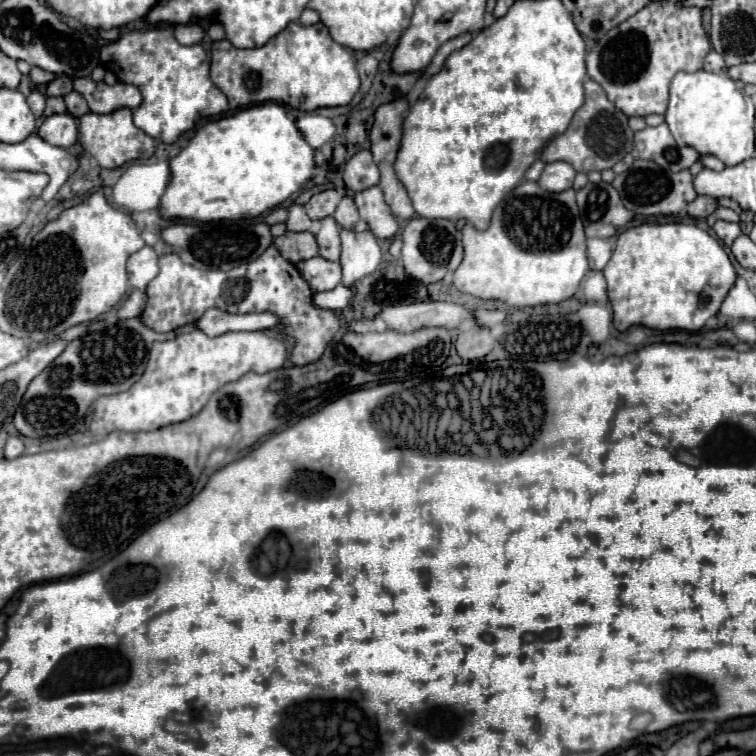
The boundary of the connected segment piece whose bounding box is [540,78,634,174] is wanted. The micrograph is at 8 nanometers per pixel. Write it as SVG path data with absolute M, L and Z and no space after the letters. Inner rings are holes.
M586 80L586 102L578 112L574 114L568 130L560 136L556 136L544 150L542 150L542 162L568 162L574 166L576 172L592 172L592 170L606 170L612 168L616 162L620 162L630 150L632 150L632 136L634 132L628 126L628 116L620 112L602 90L600 84L594 80Z

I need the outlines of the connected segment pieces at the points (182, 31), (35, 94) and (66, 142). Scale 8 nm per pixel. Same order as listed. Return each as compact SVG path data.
M176 26L174 38L180 44L196 44L202 40L202 28L200 26Z
M32 90L30 92L28 104L30 104L30 108L32 108L36 118L40 118L44 114L44 102L46 102L46 94L44 92L40 92L40 90Z
M68 112L52 114L38 128L38 136L52 146L70 148L78 138L78 126L76 126L76 120Z

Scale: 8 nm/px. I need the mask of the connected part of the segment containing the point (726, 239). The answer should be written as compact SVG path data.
M716 220L716 224L712 228L726 246L732 246L732 242L742 234L740 224L732 224L732 222L724 222L724 220Z

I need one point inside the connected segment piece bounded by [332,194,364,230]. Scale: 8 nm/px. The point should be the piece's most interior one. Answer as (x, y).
(346, 215)

